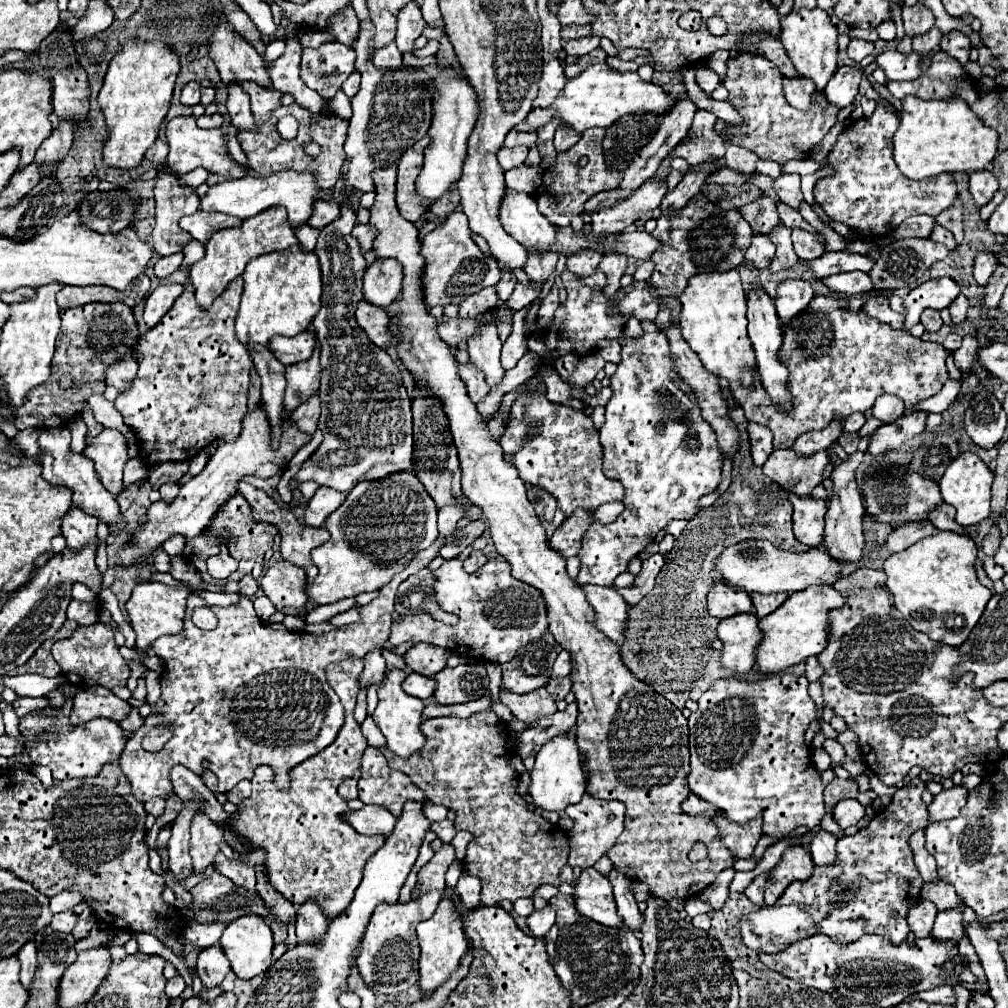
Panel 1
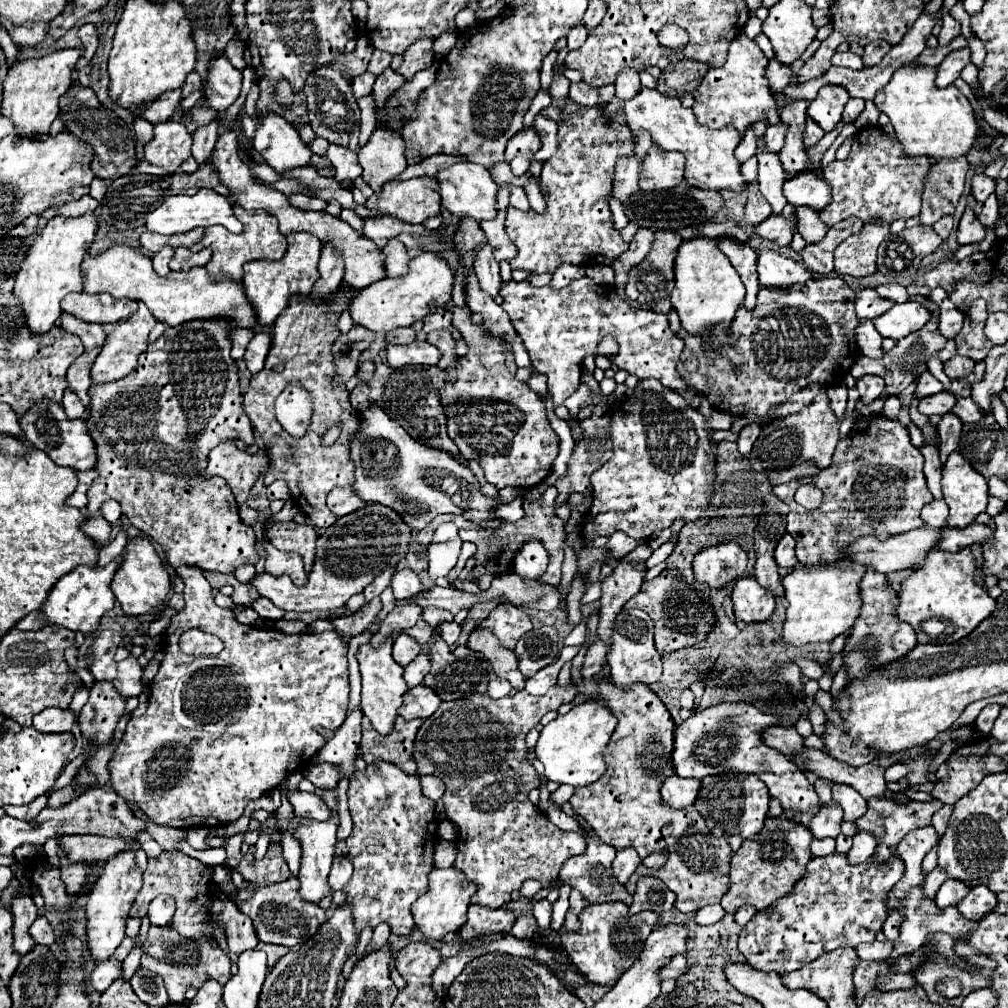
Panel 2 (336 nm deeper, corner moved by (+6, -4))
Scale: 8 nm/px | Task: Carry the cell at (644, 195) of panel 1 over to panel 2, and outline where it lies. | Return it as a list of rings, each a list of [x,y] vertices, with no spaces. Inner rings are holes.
[[[657,146],[649,148],[641,170],[639,188],[641,190],[669,190],[683,180],[685,158],[679,152],[665,152]]]

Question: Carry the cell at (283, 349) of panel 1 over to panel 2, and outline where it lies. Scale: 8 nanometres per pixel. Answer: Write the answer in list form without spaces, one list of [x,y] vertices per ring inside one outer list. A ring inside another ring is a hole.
[[[257,332],[251,338],[247,352],[245,352],[245,364],[251,374],[261,372],[261,366],[265,364],[265,356],[267,356],[269,348],[271,348],[271,336],[267,332]]]

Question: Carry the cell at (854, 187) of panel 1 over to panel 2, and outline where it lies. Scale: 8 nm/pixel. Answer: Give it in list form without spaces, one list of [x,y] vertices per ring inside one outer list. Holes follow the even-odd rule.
[[[879,126],[861,128],[853,136],[853,148],[847,160],[835,160],[823,168],[823,178],[827,178],[827,184],[831,186],[833,200],[819,216],[823,222],[827,222],[827,226],[833,226],[851,216],[857,216],[863,222],[871,222],[879,216],[881,222],[887,224],[899,218],[907,220],[919,216],[923,180],[929,168],[929,158],[907,158],[899,140],[885,134]]]

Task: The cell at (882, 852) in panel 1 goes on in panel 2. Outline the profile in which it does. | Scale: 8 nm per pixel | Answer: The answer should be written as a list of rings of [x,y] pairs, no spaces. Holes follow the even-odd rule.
[[[837,852],[813,858],[793,892],[779,898],[767,910],[757,912],[747,922],[739,934],[739,952],[757,970],[785,974],[803,968],[839,946],[855,948],[861,942],[875,942],[877,932],[887,920],[887,894],[901,876],[903,862],[897,858],[885,864],[867,860],[859,866],[851,866],[847,856]]]

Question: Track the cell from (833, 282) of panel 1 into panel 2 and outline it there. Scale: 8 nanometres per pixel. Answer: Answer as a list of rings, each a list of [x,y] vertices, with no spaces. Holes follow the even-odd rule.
[[[873,288],[859,290],[857,298],[855,298],[857,318],[869,318],[869,320],[873,320],[873,318],[885,314],[891,306],[893,306],[893,302],[887,302],[885,298],[879,298],[879,294],[875,294]]]

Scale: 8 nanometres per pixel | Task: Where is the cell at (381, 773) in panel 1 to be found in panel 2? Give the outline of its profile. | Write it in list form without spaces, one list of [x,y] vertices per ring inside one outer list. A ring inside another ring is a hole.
[[[373,762],[367,764],[365,770],[357,770],[349,780],[349,812],[353,818],[353,834],[347,838],[347,858],[353,864],[353,876],[345,884],[347,902],[351,902],[351,912],[355,918],[355,930],[359,934],[365,928],[375,928],[381,922],[391,926],[391,934],[409,936],[415,930],[415,922],[411,916],[411,904],[427,892],[427,874],[435,866],[433,852],[437,844],[437,816],[435,802],[425,798],[419,786],[419,778],[405,774],[399,766],[391,762]]]

